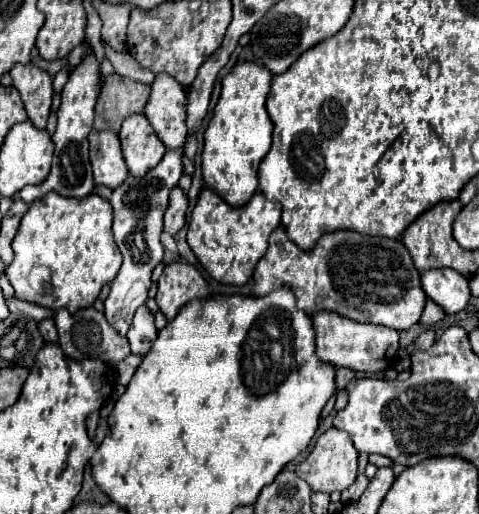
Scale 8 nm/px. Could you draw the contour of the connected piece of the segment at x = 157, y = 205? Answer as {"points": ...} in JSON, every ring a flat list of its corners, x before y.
{"points":[[184,146,166,150,162,162,154,166,146,176,138,178,128,174,122,186,118,186,110,198,110,204,114,208,114,242,118,250,122,252,122,266,114,282,110,284,110,296,106,298,106,320,120,332,126,334,130,320,146,300,148,300,148,290,152,284,152,270,156,264,162,262,164,248,160,244,160,234,162,234,162,218,168,208,168,198,172,188,178,186,178,180,182,176,182,156,184,156]]}

